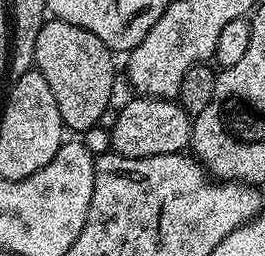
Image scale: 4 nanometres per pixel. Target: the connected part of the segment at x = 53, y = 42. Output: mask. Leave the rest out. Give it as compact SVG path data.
M48 19L37 34L34 56L34 71L49 82L53 98L57 98L57 110L61 110L64 129L82 134L96 127L106 107L113 104L111 95L115 92L115 60L111 49L89 34L81 26L73 26L64 20Z

